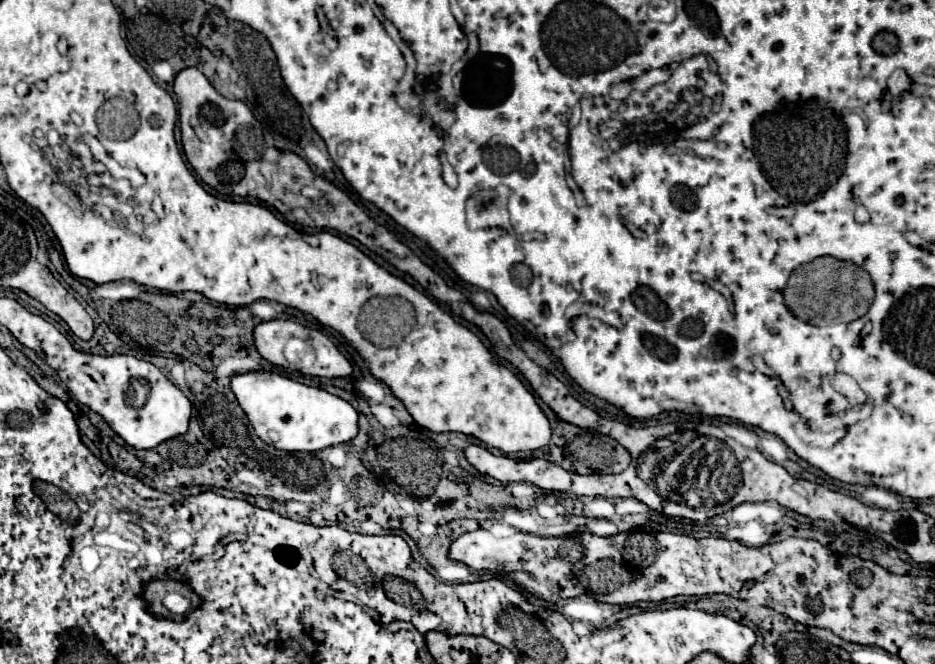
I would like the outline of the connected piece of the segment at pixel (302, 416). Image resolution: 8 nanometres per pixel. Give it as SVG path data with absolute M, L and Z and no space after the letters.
M256 371L234 375L232 391L248 415L256 435L276 449L314 453L338 443L348 443L358 435L356 409L324 389L302 385L278 373Z

